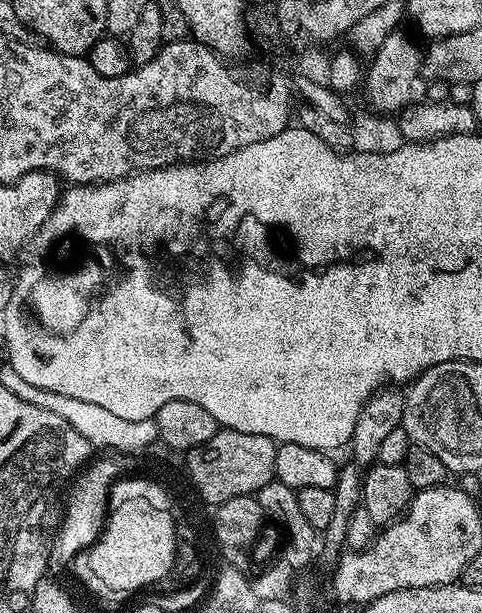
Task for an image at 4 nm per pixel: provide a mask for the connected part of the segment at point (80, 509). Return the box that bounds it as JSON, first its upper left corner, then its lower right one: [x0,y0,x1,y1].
[47,453,135,572]

